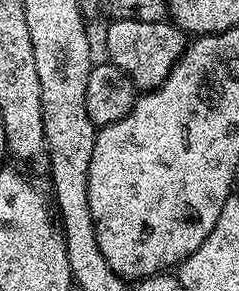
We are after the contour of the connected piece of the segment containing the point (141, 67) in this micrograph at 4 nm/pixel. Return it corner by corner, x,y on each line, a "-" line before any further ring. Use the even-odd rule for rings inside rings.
115,19
107,29
107,57
110,64
116,65
129,79
133,79
136,90
156,89
169,75
169,71
181,54
187,50
188,34
170,20
134,21
133,19

